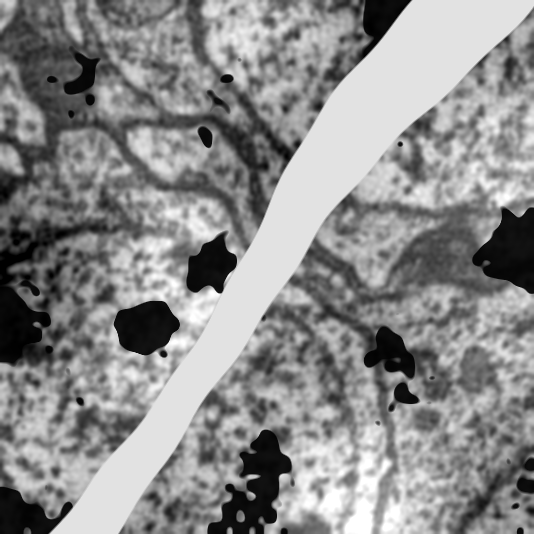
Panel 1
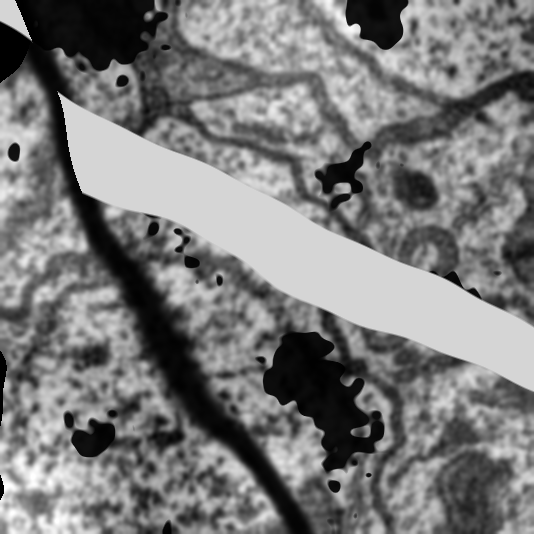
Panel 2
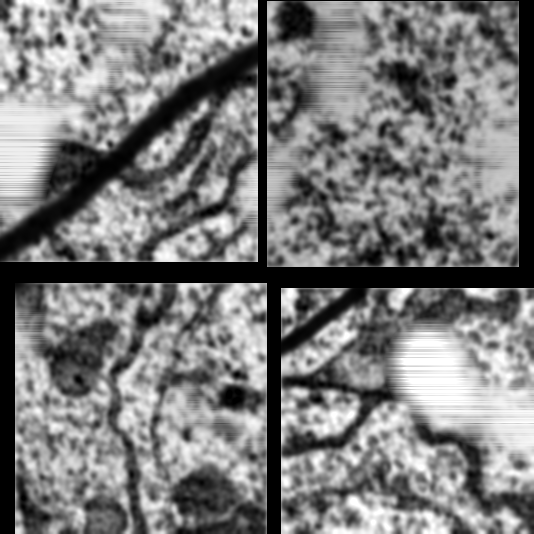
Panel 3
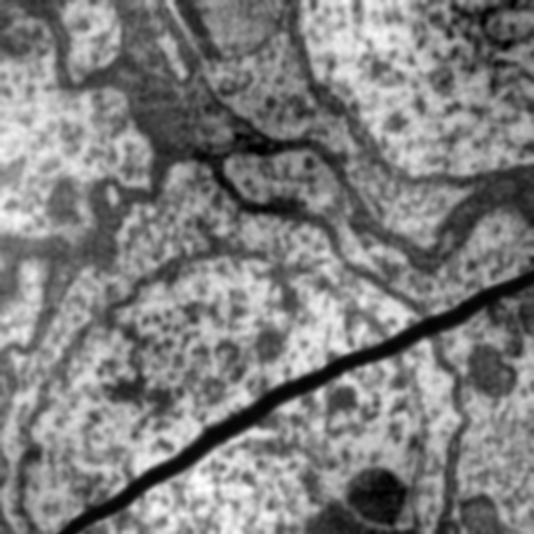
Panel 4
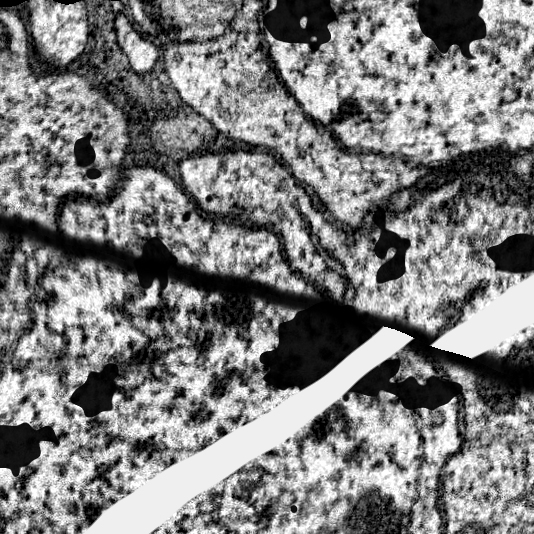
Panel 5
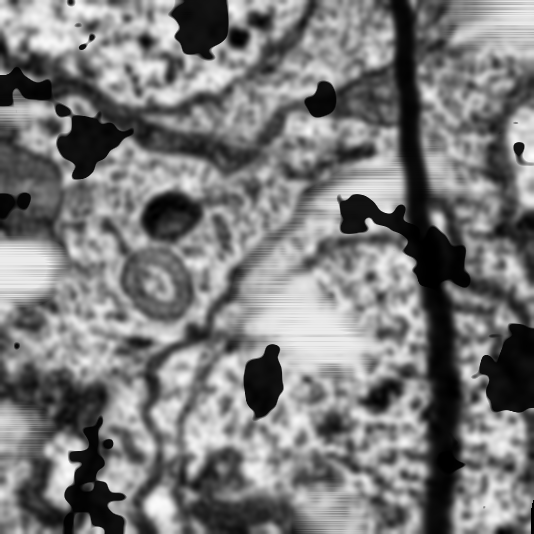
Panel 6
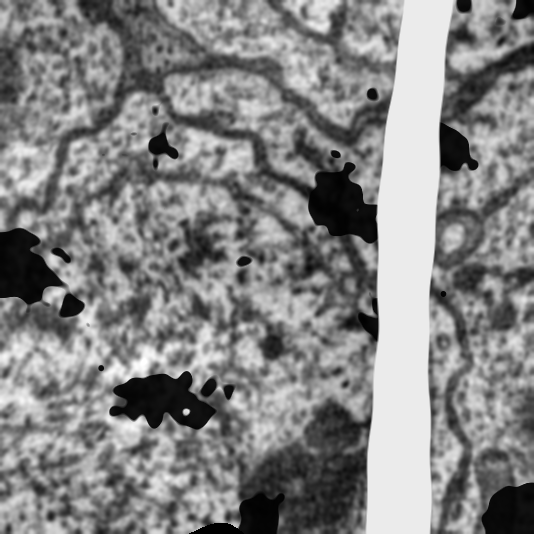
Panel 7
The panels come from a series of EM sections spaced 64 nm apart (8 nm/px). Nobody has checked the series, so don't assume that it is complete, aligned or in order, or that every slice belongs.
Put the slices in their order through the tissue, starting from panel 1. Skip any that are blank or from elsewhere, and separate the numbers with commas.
1, 4, 3, 5, 7, 2, 6

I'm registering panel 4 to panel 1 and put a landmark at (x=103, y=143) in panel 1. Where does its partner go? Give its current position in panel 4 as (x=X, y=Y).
(x=199, y=172)

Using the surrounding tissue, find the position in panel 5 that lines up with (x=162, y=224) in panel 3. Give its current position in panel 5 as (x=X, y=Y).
(x=352, y=298)

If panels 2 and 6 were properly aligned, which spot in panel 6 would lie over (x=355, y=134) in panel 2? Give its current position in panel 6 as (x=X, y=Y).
(x=239, y=162)

